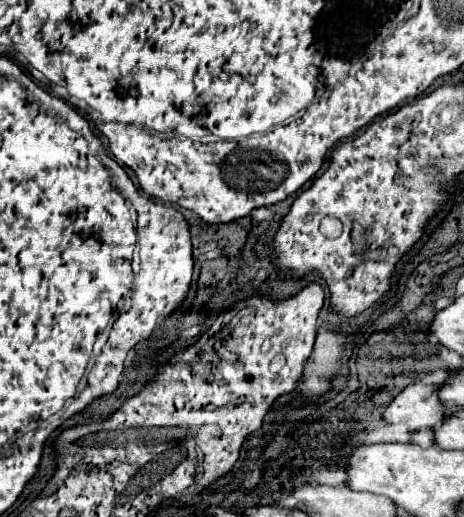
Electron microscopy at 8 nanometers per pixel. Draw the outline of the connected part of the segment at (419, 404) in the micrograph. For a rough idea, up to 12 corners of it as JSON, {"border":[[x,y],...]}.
{"border":[[412,383],[382,411],[386,423],[436,425],[438,385]]}

